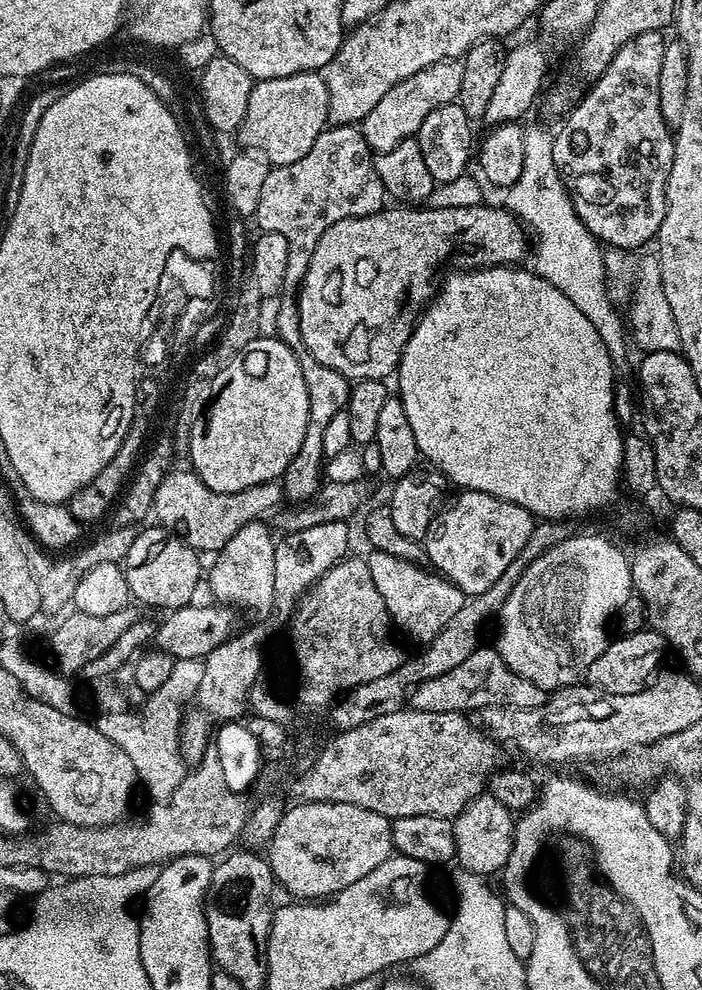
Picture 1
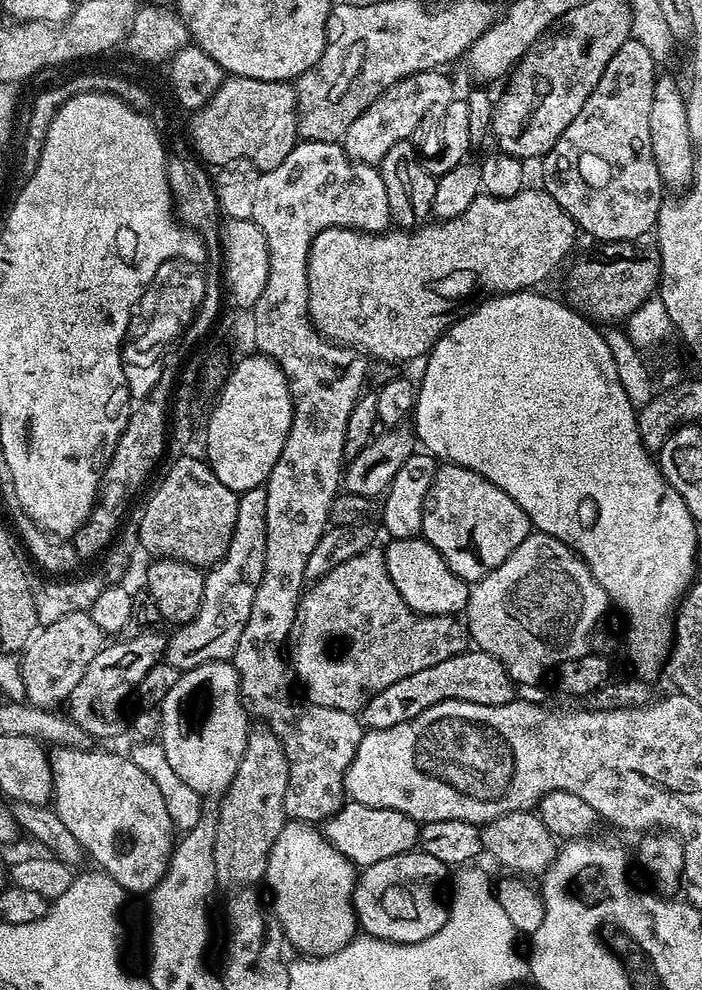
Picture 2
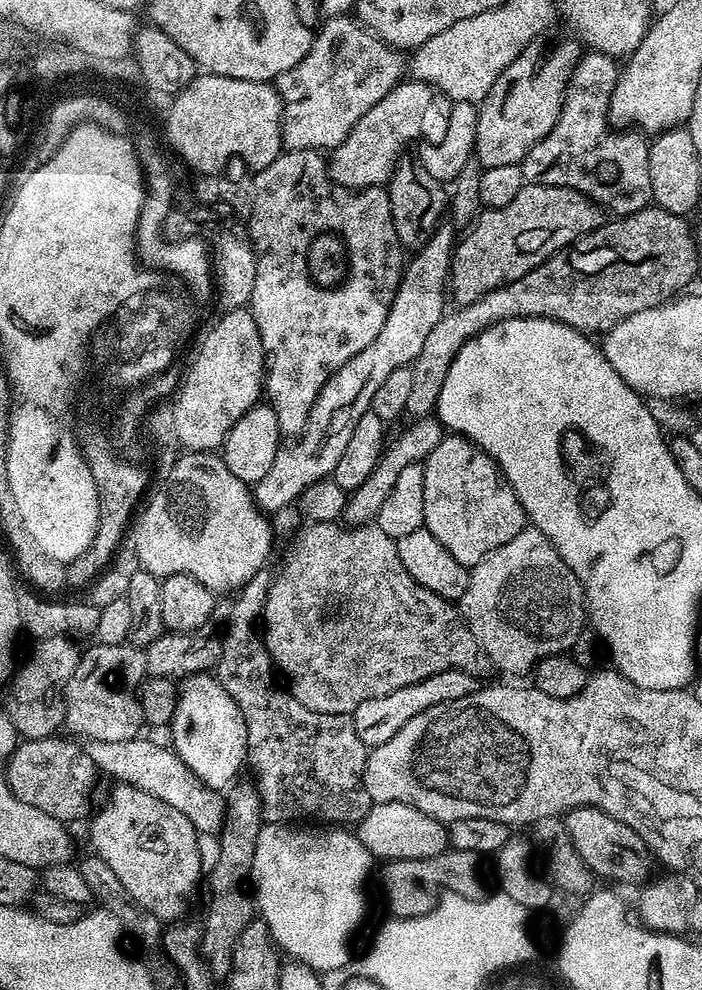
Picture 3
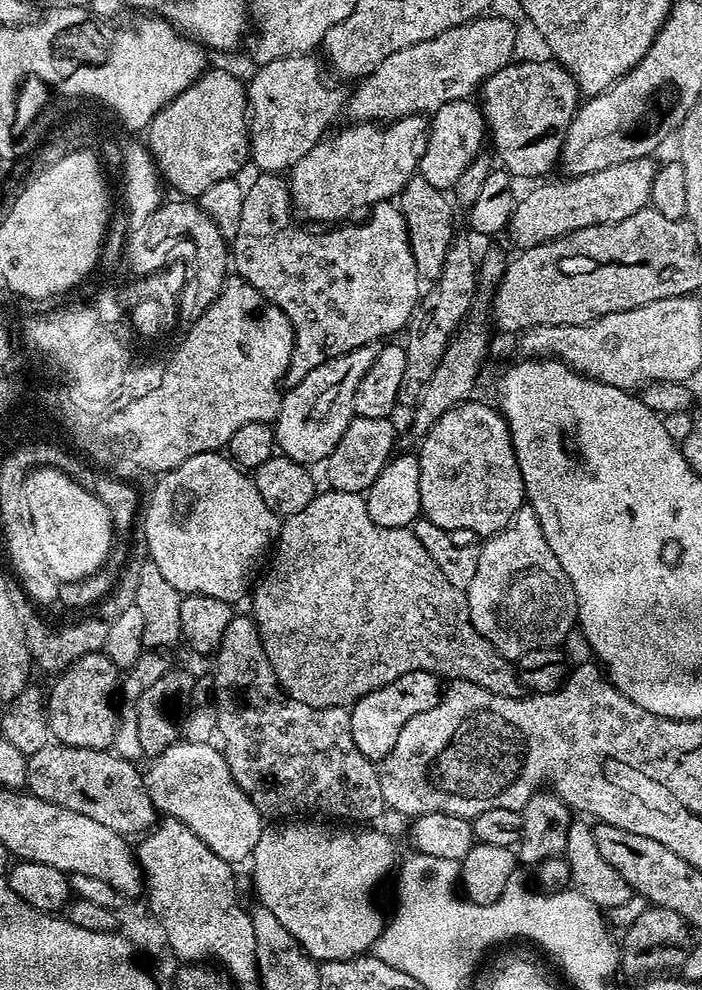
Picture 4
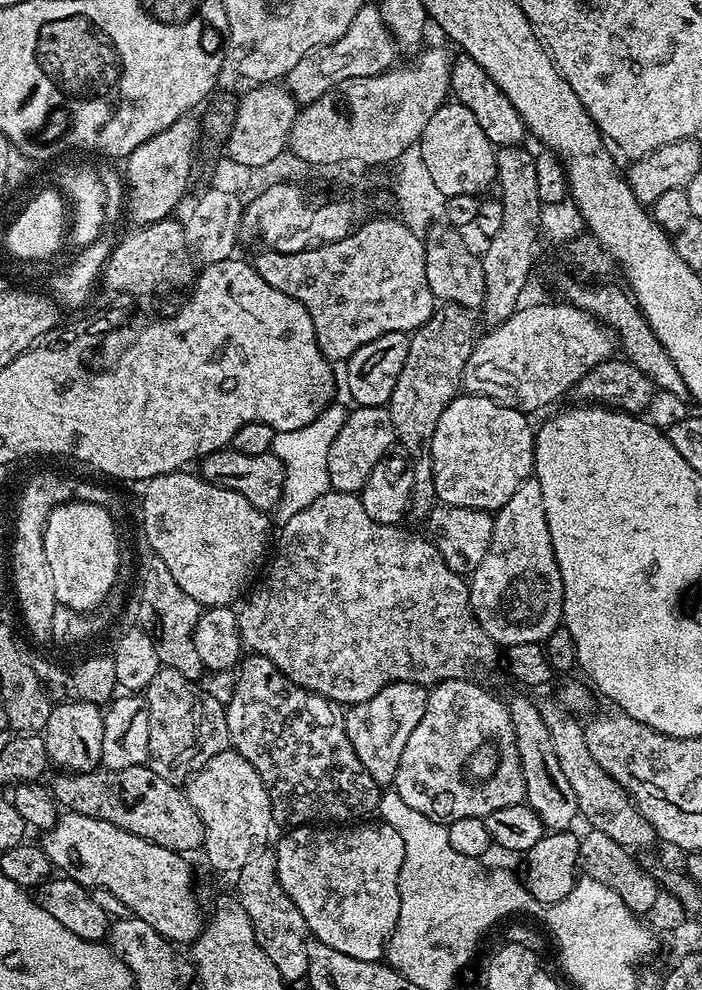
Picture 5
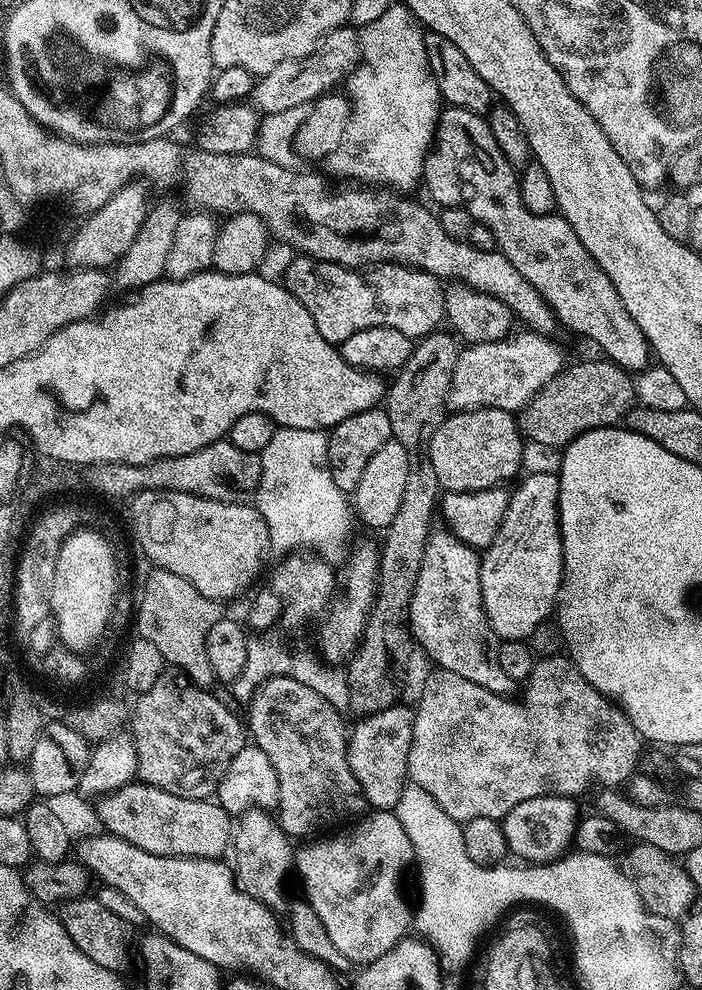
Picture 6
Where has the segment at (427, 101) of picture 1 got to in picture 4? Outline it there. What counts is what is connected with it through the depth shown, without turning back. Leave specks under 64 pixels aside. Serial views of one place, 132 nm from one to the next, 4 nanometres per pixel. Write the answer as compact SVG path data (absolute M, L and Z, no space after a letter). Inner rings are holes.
M423 115L403 116L383 126L358 122L352 127L321 140L290 170L292 202L305 221L321 220L324 226L359 221L376 205L399 197L408 181L417 175L430 129Z

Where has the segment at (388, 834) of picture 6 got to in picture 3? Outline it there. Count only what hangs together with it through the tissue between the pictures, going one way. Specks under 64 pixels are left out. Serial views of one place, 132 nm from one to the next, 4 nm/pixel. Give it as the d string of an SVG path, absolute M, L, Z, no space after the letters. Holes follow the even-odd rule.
M265 823L261 827L256 839L256 849L254 850L254 862L252 863L252 874L250 877L251 887L254 889L254 904L258 909L259 919L263 920L268 928L268 934L273 944L281 953L289 952L293 961L301 964L308 964L317 974L324 972L336 972L339 968L344 968L348 964L348 939L356 932L356 927L364 920L364 883L368 880L368 875L372 872L374 857L366 846L357 838L355 831L344 826L293 826L286 824Z

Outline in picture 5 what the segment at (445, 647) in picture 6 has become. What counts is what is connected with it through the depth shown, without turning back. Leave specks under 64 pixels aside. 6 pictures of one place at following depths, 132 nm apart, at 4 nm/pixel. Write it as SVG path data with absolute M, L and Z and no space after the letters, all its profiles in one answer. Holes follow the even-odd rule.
M516 696L507 701L509 720L512 723L512 733L516 735L516 749L520 755L522 766L522 778L524 779L524 796L529 808L538 814L538 818L544 823L545 829L553 832L563 832L573 827L572 823L578 820L578 809L574 790L570 790L570 782L566 782L566 774L562 774L562 766L558 766L558 758L554 754L554 742L550 738L550 730L546 730L546 722L542 722L537 703L528 696Z

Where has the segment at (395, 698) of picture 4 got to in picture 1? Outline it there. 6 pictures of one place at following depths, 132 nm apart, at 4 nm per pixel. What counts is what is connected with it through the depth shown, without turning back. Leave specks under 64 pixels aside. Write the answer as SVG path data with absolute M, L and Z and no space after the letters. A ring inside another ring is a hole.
M479 646L464 662L454 670L441 674L417 685L410 692L410 704L417 712L459 712L461 714L479 713L492 707L530 708L542 706L545 692L534 682L526 682L500 657L495 647Z

